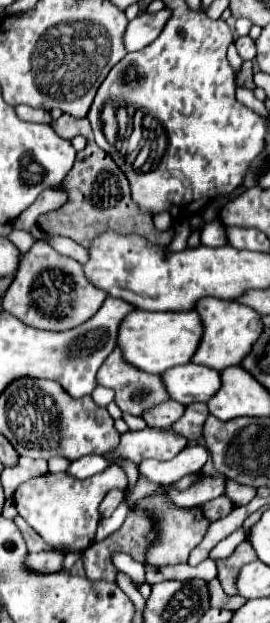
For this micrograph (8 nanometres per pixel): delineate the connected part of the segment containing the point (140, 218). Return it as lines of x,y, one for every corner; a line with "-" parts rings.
63,113
51,125
57,131
57,135
59,133
79,133
79,135
83,135
87,139
87,147
77,153
75,165
69,171
69,175
65,177
69,201
61,209
41,215
37,219
39,229
49,233
49,235
69,237
83,247
89,247
93,237
103,233
105,229
115,229
119,233
139,233
155,245
161,245
161,247
169,245
171,239
173,239
173,229
157,231
153,227
153,217
145,215
145,211
137,211
137,207
133,207
131,187
129,187
125,173
117,167
117,163
109,157
109,153
105,153
103,149
97,147
97,143
93,141
93,131
91,131
89,121
87,119
73,119
71,115

